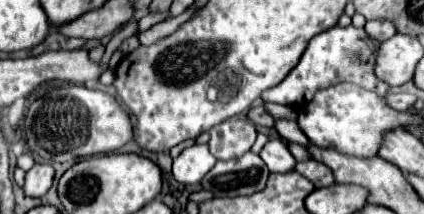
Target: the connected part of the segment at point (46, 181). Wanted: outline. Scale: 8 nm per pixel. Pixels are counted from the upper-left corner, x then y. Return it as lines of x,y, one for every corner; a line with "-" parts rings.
35,163
25,175
23,191
27,197
41,197
49,191
51,183
53,183
53,167
45,163

